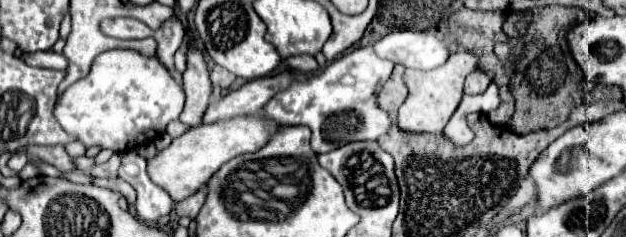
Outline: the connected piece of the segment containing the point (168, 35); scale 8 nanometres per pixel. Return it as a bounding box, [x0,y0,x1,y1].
[154,18,184,84]

